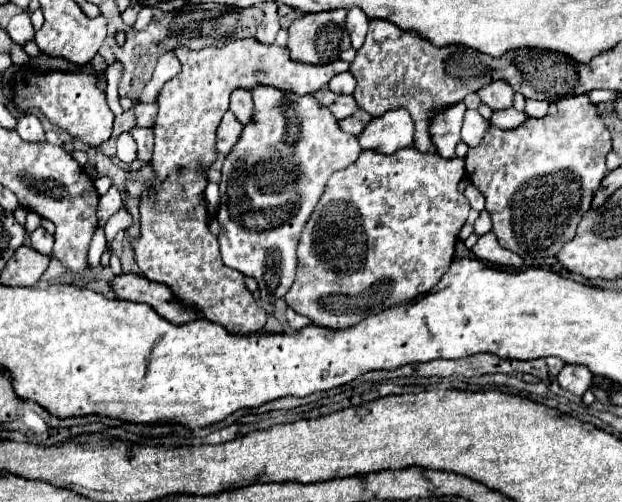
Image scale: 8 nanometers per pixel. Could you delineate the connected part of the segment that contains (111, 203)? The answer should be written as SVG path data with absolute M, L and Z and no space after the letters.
M111 187L103 197L99 197L99 205L97 205L98 226L104 228L107 219L109 219L115 211L119 211L121 207L123 207L123 203L121 203L121 193L115 191L115 187Z

